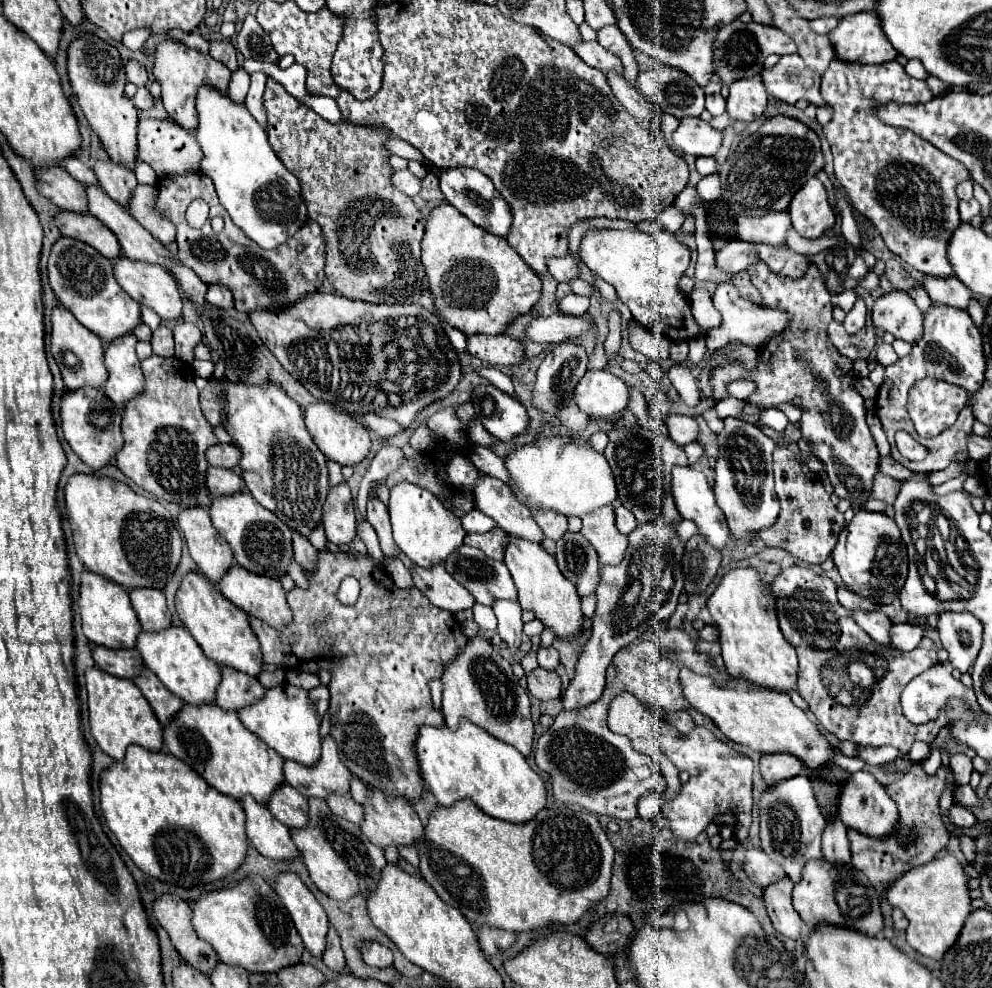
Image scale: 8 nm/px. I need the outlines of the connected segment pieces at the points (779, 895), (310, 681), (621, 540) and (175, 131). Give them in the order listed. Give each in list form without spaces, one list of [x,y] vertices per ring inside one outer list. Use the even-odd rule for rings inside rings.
[[[781,877],[779,881],[765,887],[763,901],[773,927],[785,937],[797,939],[803,933],[803,921],[791,905],[791,889],[793,881],[789,877]]]
[[[289,671],[287,681],[301,689],[307,689],[307,691],[313,687],[319,687],[319,677],[313,673],[305,673],[305,671]]]
[[[619,501],[583,517],[581,535],[597,549],[601,565],[617,565],[627,549],[627,537],[615,527],[615,507]]]
[[[163,119],[139,121],[139,125],[137,125],[137,155],[153,167],[157,177],[197,171],[199,161],[203,157],[201,147],[197,145],[197,141],[195,141],[191,131],[183,129],[177,123],[163,121]]]

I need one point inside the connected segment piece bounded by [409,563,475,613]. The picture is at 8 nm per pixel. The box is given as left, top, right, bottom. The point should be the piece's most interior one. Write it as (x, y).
(435, 583)

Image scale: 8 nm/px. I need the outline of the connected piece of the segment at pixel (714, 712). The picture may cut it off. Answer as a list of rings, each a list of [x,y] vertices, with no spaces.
[[[697,673],[679,675],[679,683],[689,705],[711,717],[729,741],[741,743],[759,753],[797,755],[813,773],[831,763],[829,741],[819,733],[817,725],[807,717],[807,713],[791,703],[789,695],[781,691],[757,691],[757,687],[749,687],[749,683],[743,679],[733,677],[719,685],[713,677]]]

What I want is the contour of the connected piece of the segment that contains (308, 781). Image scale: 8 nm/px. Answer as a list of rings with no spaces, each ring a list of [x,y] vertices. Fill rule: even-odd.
[[[327,737],[323,741],[321,759],[311,765],[299,765],[295,761],[285,761],[283,765],[285,783],[301,791],[305,797],[321,797],[327,799],[331,793],[347,793],[349,791],[349,771],[343,767],[335,741]]]

